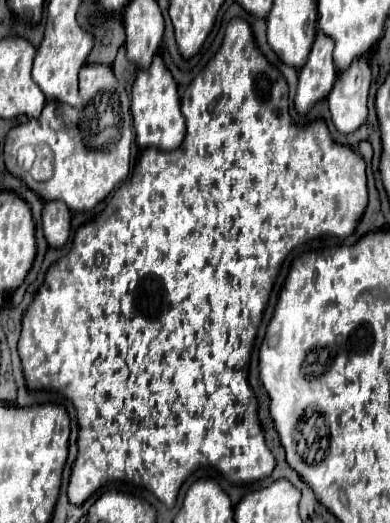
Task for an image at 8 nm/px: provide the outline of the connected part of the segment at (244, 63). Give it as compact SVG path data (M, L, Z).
M232 19L230 25L226 27L226 35L220 51L210 59L206 69L184 91L182 113L186 117L188 137L184 139L180 149L176 151L146 149L140 155L130 183L122 185L116 191L114 199L94 221L78 227L70 253L48 269L42 287L38 289L36 297L32 299L22 319L18 353L22 359L26 389L60 391L76 407L80 433L78 433L78 457L74 461L70 485L68 485L68 501L72 505L82 505L98 487L102 487L108 481L128 479L144 485L166 507L172 507L180 485L200 465L216 467L230 483L258 481L272 473L274 455L266 445L258 421L258 403L248 385L246 371L250 361L250 349L258 325L262 321L264 307L272 293L274 279L286 255L296 245L322 235L336 235L336 237L352 235L368 205L366 161L350 147L334 143L322 119L318 123L310 123L308 127L298 127L290 121L286 79L258 51L252 29L244 19Z

